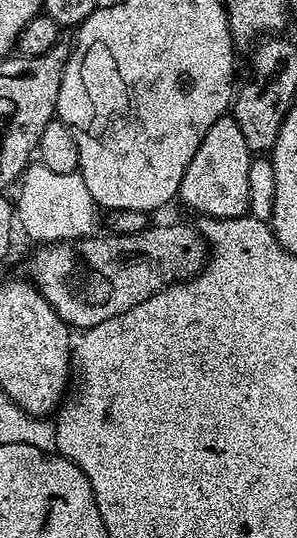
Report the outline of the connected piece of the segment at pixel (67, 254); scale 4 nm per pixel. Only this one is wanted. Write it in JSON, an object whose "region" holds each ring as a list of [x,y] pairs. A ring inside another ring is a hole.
{"region":[[[177,222],[174,226],[153,226],[150,230],[141,230],[138,234],[113,234],[110,238],[90,236],[72,242],[41,244],[29,258],[28,277],[38,292],[55,308],[55,312],[70,328],[88,328],[103,324],[115,316],[125,314],[131,308],[143,304],[176,282],[188,282],[200,274],[209,261],[209,243],[201,235],[196,225],[184,226]]]}

